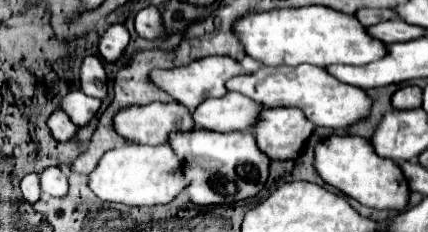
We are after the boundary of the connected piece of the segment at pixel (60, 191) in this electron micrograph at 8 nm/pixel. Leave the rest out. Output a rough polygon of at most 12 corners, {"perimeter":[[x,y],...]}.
{"perimeter":[[60,167],[40,173],[40,189],[52,197],[68,193],[68,177]]}

